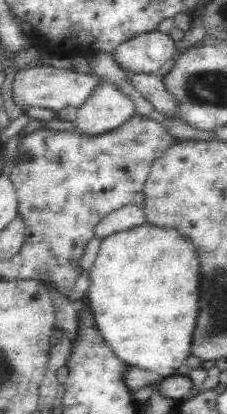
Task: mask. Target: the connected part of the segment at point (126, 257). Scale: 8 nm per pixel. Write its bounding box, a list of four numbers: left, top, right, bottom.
[83,224,198,378]

